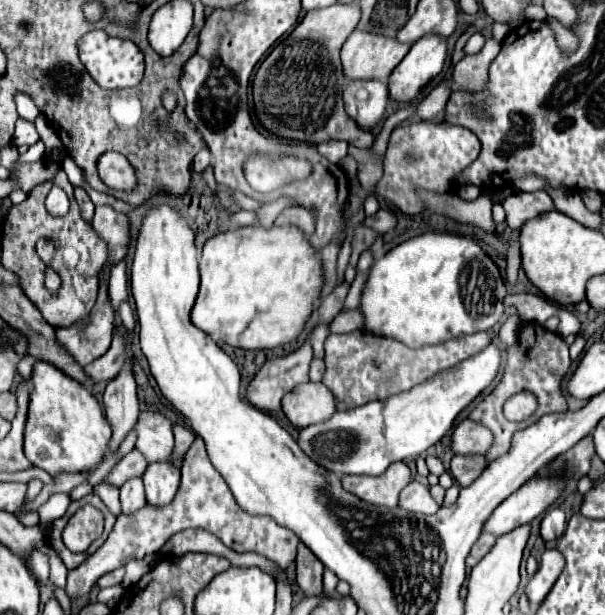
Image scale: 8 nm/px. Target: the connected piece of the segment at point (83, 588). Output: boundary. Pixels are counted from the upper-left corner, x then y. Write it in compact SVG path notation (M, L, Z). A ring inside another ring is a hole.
M197 436L193 446L187 450L187 454L183 458L181 486L179 486L173 502L167 506L145 504L143 510L137 510L137 514L119 514L105 544L93 556L89 556L87 562L83 562L81 566L67 572L67 588L65 588L67 596L69 598L83 596L91 590L91 586L103 574L125 566L133 558L143 558L145 554L157 554L161 550L161 546L173 534L177 534L185 528L217 530L217 538L227 548L231 548L235 552L257 552L257 554L273 560L283 570L287 570L295 562L299 538L291 530L273 522L271 518L259 520L259 518L243 512L237 506L237 502L235 502L229 486L221 478L221 474L209 462L209 456L205 452L205 444Z

